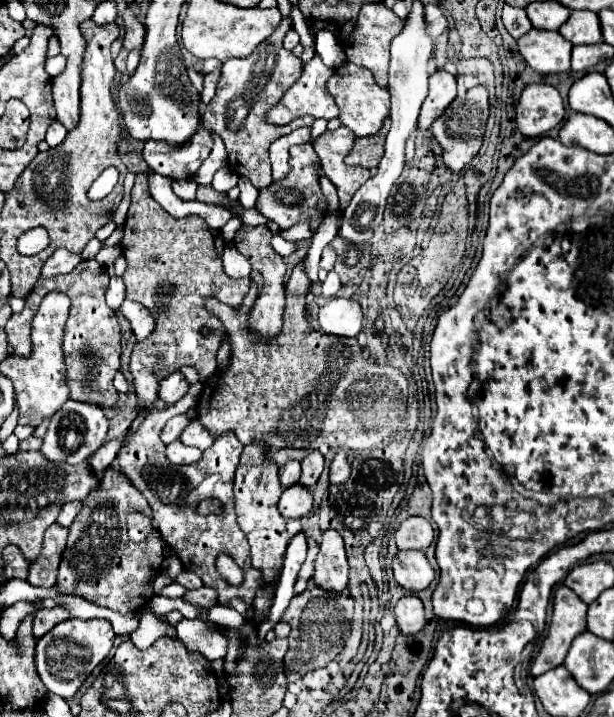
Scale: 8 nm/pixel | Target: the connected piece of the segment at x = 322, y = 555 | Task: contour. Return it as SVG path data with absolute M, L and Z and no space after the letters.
M327 529L319 543L313 581L327 593L343 593L347 587L347 577L349 565L343 537L335 529Z

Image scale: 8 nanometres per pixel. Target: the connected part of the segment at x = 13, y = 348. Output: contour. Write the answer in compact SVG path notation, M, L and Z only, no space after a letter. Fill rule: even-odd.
M81 261L71 273L57 275L57 277L41 277L25 299L25 309L21 313L13 313L5 325L9 353L19 357L31 355L31 321L33 313L41 299L51 291L63 291L73 301L71 313L65 325L65 339L63 339L63 353L65 353L65 377L71 391L73 401L91 403L97 407L117 407L117 391L113 387L113 377L121 367L121 327L115 317L115 311L105 303L105 291L109 285L109 275L105 267L97 261Z

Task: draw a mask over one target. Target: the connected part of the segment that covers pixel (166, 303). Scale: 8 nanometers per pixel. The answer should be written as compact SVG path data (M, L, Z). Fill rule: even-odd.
M145 173L137 175L123 231L121 247L127 259L123 281L127 287L127 299L141 301L157 317L157 329L145 341L137 341L131 355L131 375L137 389L137 401L139 407L145 409L157 401L157 385L161 379L183 365L195 367L201 383L215 373L217 351L227 329L221 319L205 307L205 299L213 297L239 309L251 287L251 279L225 277L221 265L225 241L221 233L211 229L199 215L175 219L165 213L165 209L149 197ZM203 329L209 329L213 335L203 335Z

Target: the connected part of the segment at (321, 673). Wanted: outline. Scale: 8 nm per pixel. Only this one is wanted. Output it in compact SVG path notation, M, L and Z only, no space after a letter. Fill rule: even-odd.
M317 669L317 671L309 673L309 675L305 675L303 681L305 681L305 685L307 685L309 689L323 689L325 683L329 681L329 673L327 673L325 669Z

